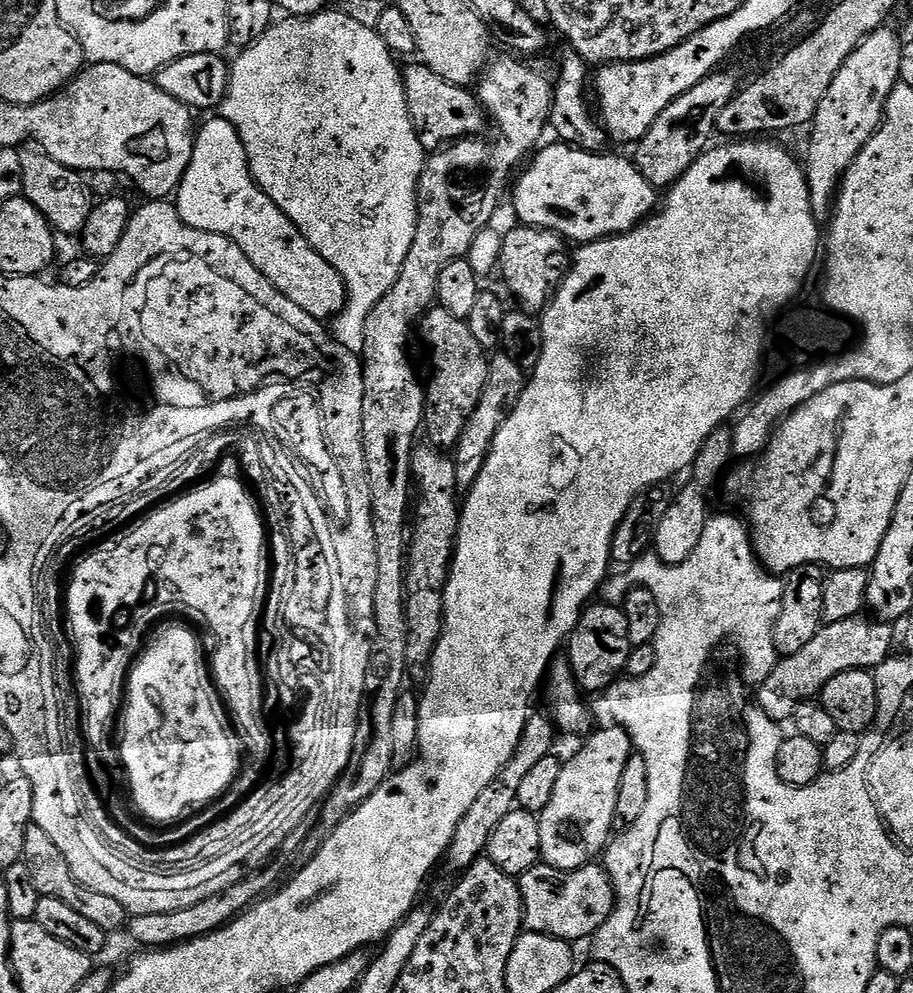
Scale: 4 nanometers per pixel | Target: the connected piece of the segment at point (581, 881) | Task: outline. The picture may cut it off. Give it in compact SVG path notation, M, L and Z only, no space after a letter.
M596 862L567 874L537 866L519 877L518 883L524 899L523 927L530 932L545 932L559 940L587 941L606 923L616 905L616 891L608 869Z

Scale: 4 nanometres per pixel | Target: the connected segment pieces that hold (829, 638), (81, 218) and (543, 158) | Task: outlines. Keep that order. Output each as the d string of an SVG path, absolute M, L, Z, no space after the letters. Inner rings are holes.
M857 618L824 624L802 650L787 653L777 663L770 678L766 678L766 682L760 685L754 697L755 703L770 719L777 722L791 721L795 717L796 708L819 697L830 678L838 678L838 674L846 674L850 670L875 670L889 659L891 652L888 651L892 644L894 648L894 632L887 623L871 623L867 624L864 618Z
M43 150L31 151L19 153L18 180L22 185L24 199L30 201L46 217L61 237L79 237L94 207L92 192L88 189L87 182L84 181L87 179L75 168L67 168L62 166L62 162L54 162L54 158L50 158ZM22 183L24 183L24 188Z
M560 144L543 148L538 152L540 161L529 163L520 185L519 180L515 185L516 212L525 225L551 230L569 241L595 242L631 232L641 223L637 177L628 176L618 161L596 160L591 164L584 152Z

